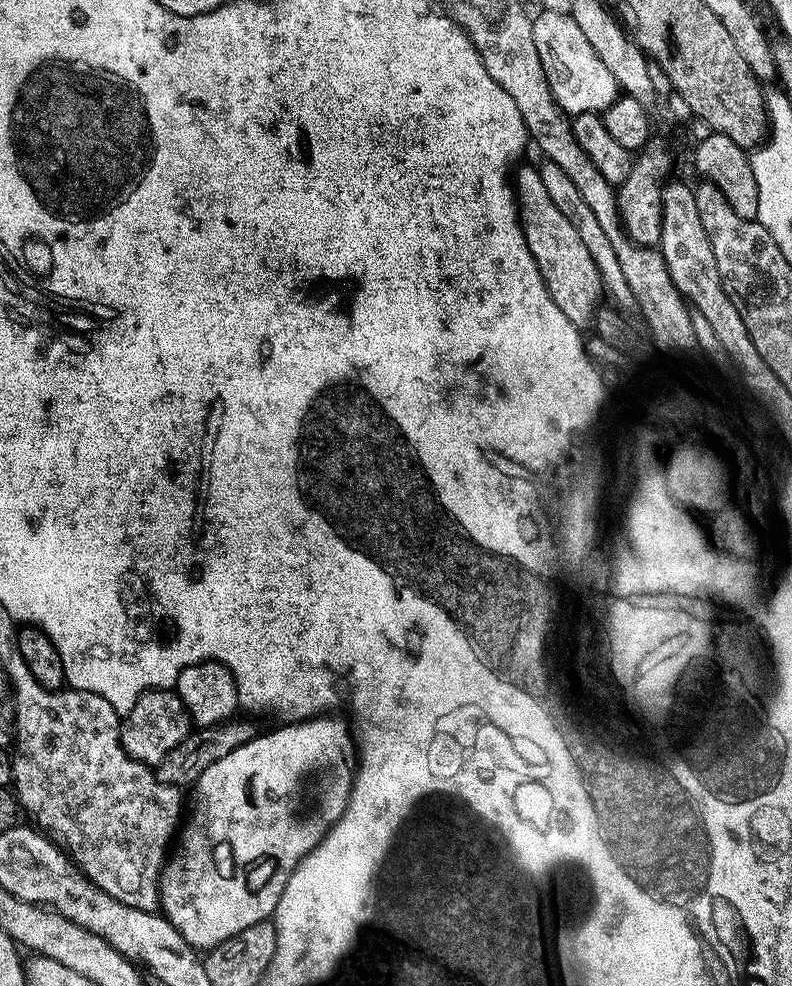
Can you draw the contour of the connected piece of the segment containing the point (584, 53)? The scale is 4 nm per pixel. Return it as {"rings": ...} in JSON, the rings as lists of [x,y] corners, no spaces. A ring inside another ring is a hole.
{"rings":[[[541,11],[532,21],[532,37],[534,46],[538,50],[538,58],[544,67],[544,77],[548,79],[548,85],[552,87],[552,97],[556,99],[556,105],[565,114],[577,114],[582,112],[603,113],[618,99],[618,85],[614,74],[606,64],[597,56],[592,56],[592,49],[586,40],[586,35],[579,28],[579,22],[571,15],[562,12]]]}

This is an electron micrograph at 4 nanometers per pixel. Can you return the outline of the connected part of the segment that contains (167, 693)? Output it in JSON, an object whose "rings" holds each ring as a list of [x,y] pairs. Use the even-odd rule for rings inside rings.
{"rings":[[[154,688],[141,692],[134,702],[134,708],[123,713],[120,721],[120,741],[126,754],[144,764],[155,766],[160,764],[170,750],[183,744],[193,728],[192,718],[179,694],[175,690]]]}

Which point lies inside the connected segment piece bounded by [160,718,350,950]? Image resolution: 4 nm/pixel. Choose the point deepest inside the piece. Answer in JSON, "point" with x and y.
{"point":[243,837]}

